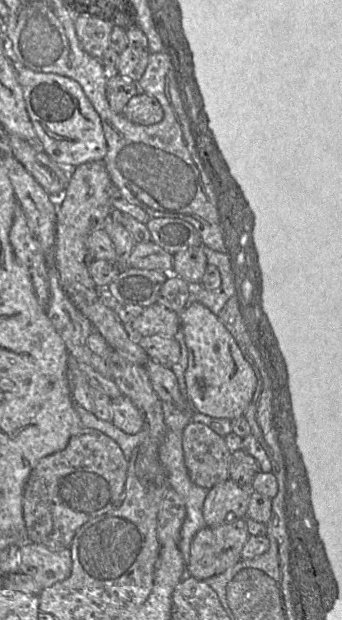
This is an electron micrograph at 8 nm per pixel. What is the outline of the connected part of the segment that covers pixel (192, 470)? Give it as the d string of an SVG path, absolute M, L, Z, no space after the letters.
M190 421L182 431L182 449L188 475L196 485L210 489L229 478L231 452L224 437L207 425Z

